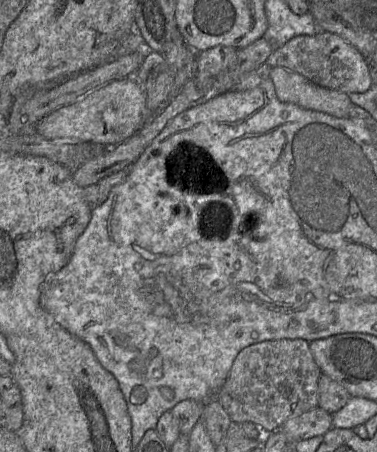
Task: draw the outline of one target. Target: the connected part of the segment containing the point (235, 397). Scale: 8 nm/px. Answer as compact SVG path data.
M278 339L252 344L239 352L230 373L217 393L221 403L232 422L241 424L252 422L264 434L272 433L289 419L297 417L318 406L318 382L320 368L315 363L309 342L304 339Z

